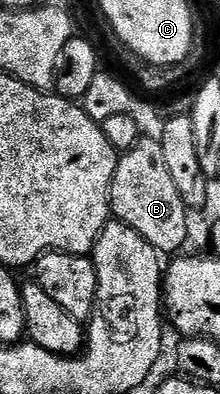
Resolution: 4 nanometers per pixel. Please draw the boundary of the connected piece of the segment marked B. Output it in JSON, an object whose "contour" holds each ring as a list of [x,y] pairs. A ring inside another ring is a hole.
{"contour":[[[142,137],[134,149],[123,152],[116,164],[116,172],[110,181],[112,202],[110,211],[119,222],[130,225],[143,239],[150,241],[154,249],[161,253],[180,253],[188,239],[189,208],[185,207],[178,188],[170,178],[166,157],[162,153],[159,138]]]}

